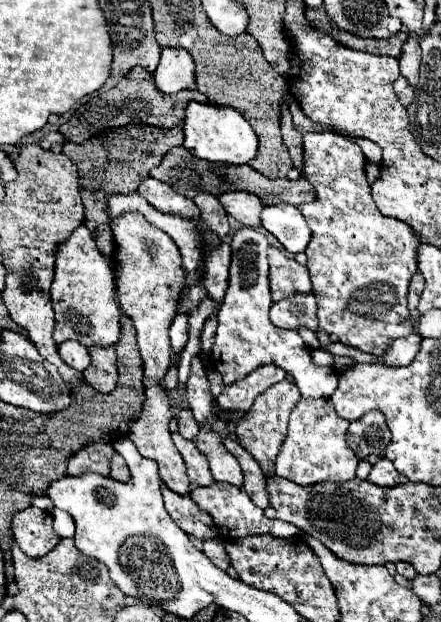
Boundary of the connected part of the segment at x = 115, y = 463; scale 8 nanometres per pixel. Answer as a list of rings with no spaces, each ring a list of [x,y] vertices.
[[[118,453],[112,457],[110,469],[112,469],[112,473],[110,473],[112,479],[122,481],[122,483],[128,483],[128,481],[130,481],[130,469],[128,469],[128,465],[124,463],[124,459],[122,459]]]

